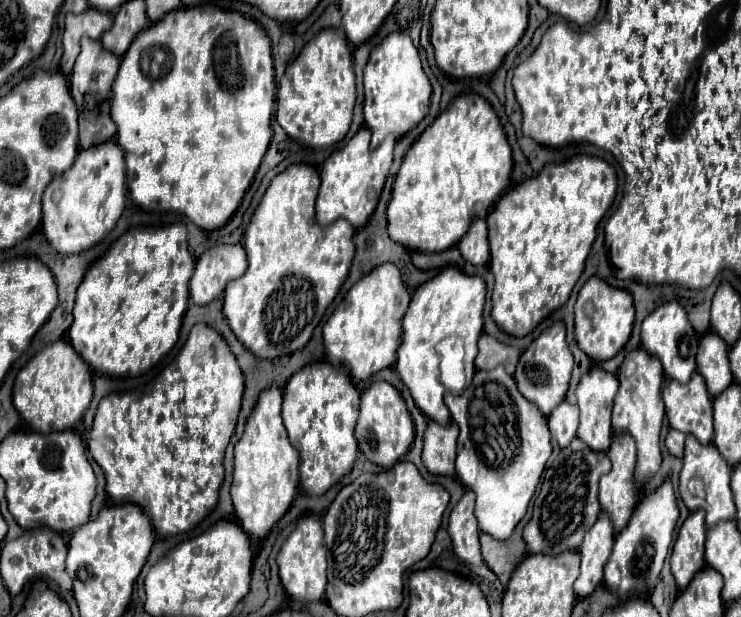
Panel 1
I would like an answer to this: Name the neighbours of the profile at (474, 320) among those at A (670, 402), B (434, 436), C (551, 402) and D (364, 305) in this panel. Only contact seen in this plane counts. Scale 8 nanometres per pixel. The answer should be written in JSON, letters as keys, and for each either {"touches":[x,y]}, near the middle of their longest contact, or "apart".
{"A":"apart","B":{"touches":[439,422]},"C":"apart","D":{"touches":[401,328]}}

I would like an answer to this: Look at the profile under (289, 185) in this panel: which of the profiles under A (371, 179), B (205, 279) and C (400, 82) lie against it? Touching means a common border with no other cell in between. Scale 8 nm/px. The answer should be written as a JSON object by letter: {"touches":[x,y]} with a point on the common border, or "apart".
{"A":{"touches":[315,209]},"B":{"touches":[242,273]},"C":"apart"}

